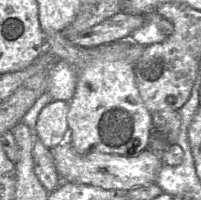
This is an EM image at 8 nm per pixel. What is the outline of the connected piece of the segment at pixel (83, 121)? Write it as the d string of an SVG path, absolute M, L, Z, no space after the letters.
M62 32L45 36L45 49L59 61L69 64L76 72L75 92L69 101L67 113L68 138L79 154L100 152L104 154L136 157L149 147L153 133L151 113L144 106L136 82L134 66L126 62L126 48L129 44L117 41L94 48L73 45Z

